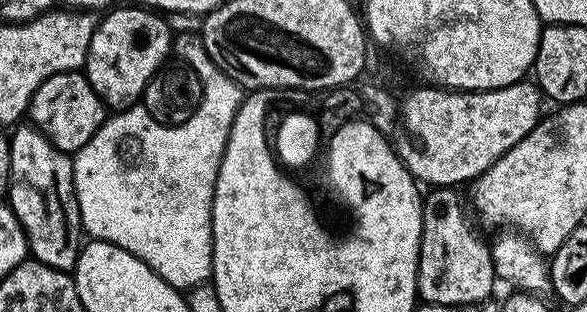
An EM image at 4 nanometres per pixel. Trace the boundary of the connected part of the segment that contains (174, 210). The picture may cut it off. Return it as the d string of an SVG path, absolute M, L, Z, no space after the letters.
M175 33L172 54L179 63L200 68L202 99L196 112L192 112L190 119L178 126L160 124L142 104L111 113L92 140L88 140L88 144L73 155L74 195L82 217L81 229L87 230L91 239L111 242L132 252L132 256L148 264L148 268L155 270L169 286L189 292L205 278L207 281L212 274L212 200L216 176L244 90L223 70L216 68L212 56L208 56L208 48L204 48L201 33Z

